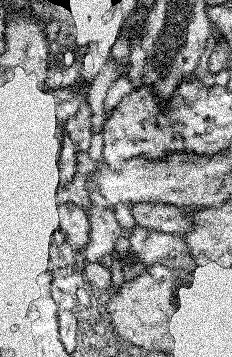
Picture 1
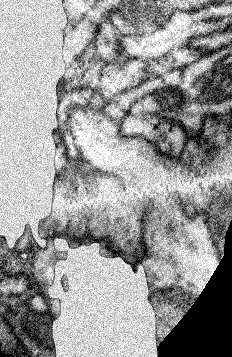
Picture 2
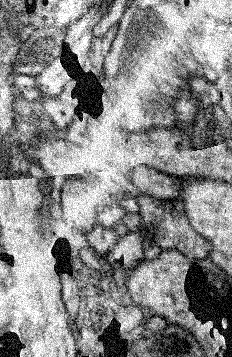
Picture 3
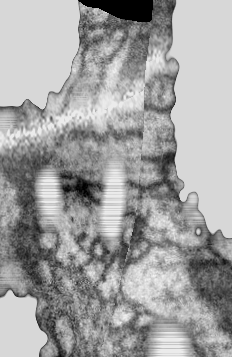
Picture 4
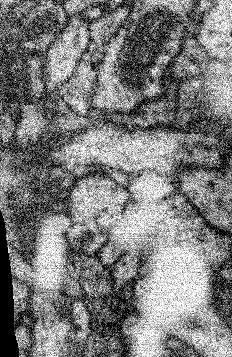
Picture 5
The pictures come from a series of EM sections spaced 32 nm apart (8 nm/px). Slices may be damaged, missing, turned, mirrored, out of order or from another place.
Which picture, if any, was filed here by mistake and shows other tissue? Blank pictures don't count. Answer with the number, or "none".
none

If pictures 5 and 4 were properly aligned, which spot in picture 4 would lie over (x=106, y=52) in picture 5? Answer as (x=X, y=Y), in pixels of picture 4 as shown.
(x=101, y=78)

